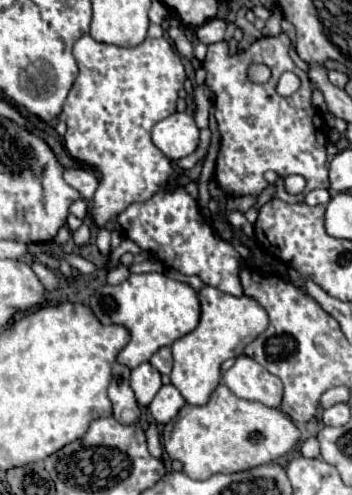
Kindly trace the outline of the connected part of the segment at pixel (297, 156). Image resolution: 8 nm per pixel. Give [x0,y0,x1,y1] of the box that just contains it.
[203,32,329,204]

